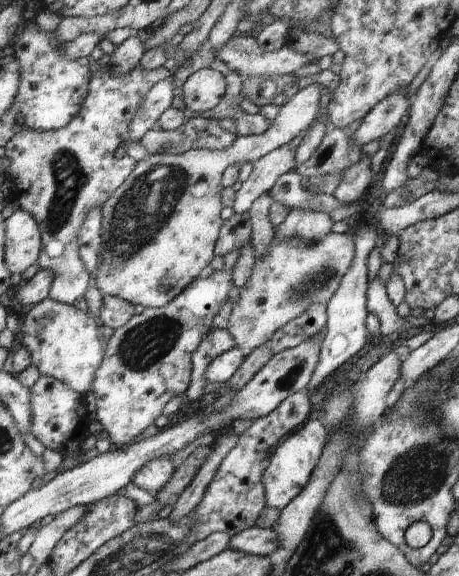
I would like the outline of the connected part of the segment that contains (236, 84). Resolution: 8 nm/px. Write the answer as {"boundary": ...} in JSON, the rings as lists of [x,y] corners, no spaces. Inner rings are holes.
{"boundary":[[[216,57],[209,63],[209,67],[222,72],[226,76],[227,94],[212,111],[204,113],[204,117],[216,117],[217,120],[237,120],[239,115],[244,112],[241,106],[245,100],[242,96],[244,78],[239,73],[236,73],[231,66],[226,65],[226,62],[220,61]]]}

